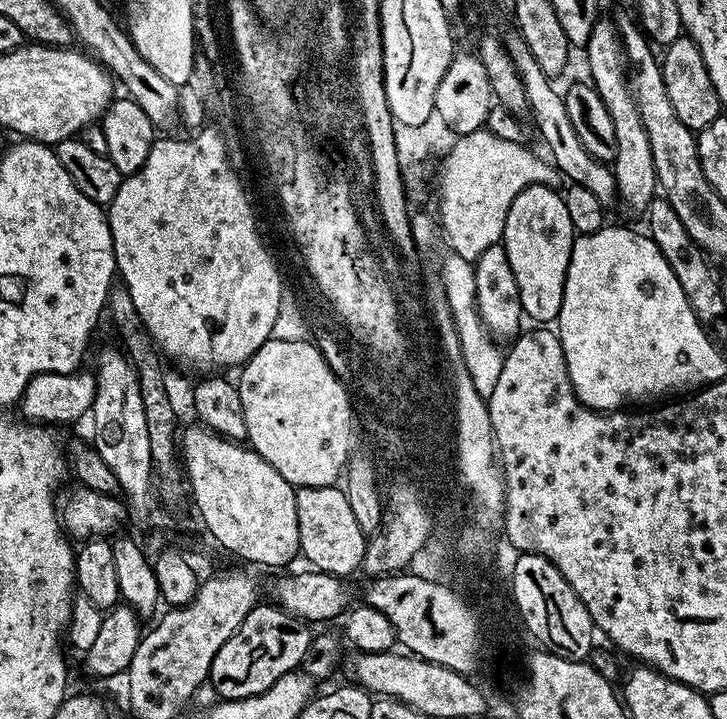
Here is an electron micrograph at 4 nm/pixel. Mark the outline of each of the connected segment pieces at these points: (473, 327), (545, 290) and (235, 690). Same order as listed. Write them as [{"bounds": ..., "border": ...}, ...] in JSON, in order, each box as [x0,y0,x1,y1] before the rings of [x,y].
[{"bounds":[438,254,505,397],"border":[[[451,254],[445,256],[444,265],[438,269],[438,275],[440,283],[446,290],[446,302],[450,302],[450,314],[454,318],[454,326],[458,326],[458,342],[462,350],[464,365],[470,378],[474,381],[474,387],[478,389],[478,394],[488,397],[490,394],[494,394],[498,374],[502,374],[505,353],[502,351],[501,345],[488,335],[488,330],[480,320],[476,309],[476,287],[474,286],[476,269],[473,261]]]},{"bounds":[502,184,576,324],"border":[[[543,184],[527,187],[511,203],[503,228],[502,243],[518,282],[519,300],[525,317],[536,324],[550,324],[560,317],[565,274],[576,237],[563,195],[554,191]]]},{"bounds":[210,603,314,700],"border":[[[257,603],[256,607],[246,614],[240,628],[214,654],[210,685],[220,700],[241,700],[254,694],[262,694],[282,674],[295,672],[301,667],[307,648],[312,645],[314,632],[309,625],[292,612],[277,606],[275,603]]]}]

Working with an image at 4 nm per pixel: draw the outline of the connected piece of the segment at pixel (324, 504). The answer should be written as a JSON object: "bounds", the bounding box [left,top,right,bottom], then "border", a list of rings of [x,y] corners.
{"bounds":[296,486,366,578],"border":[[[314,486],[296,488],[296,509],[298,510],[299,555],[309,560],[318,572],[348,578],[351,572],[359,573],[364,563],[366,537],[350,511],[350,502],[343,487]]]}

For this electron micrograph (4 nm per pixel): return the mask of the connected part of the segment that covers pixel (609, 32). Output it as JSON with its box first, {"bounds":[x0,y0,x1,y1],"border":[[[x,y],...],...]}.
{"bounds":[584,19,658,214],"border":[[[611,19],[597,20],[594,31],[590,34],[590,42],[584,46],[584,52],[588,58],[588,70],[591,76],[589,79],[610,111],[610,118],[614,123],[617,149],[610,167],[615,175],[617,195],[628,209],[640,214],[645,213],[649,202],[656,198],[658,192],[654,158],[651,157],[650,140],[638,115],[637,104],[629,90],[624,48],[621,46],[615,23]]]}

